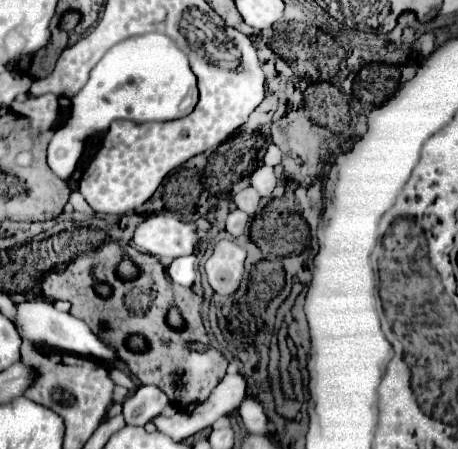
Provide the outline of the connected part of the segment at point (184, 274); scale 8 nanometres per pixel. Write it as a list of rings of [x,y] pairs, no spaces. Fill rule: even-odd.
[[[186,255],[186,257],[174,259],[168,265],[166,273],[176,285],[192,289],[192,285],[196,283],[196,277],[198,277],[198,257],[196,255]]]

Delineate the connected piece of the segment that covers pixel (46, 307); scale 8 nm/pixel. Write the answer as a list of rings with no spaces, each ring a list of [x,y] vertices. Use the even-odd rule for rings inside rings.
[[[34,299],[34,301],[26,301],[18,305],[18,323],[20,323],[20,335],[24,335],[26,339],[30,339],[36,347],[38,345],[48,345],[50,349],[58,349],[58,351],[66,351],[66,353],[80,353],[80,355],[88,355],[92,359],[104,361],[104,363],[114,363],[118,361],[118,355],[112,347],[108,347],[102,339],[98,339],[92,329],[78,317],[70,315],[70,313],[62,313],[58,311],[52,303],[42,301],[42,299]]]

